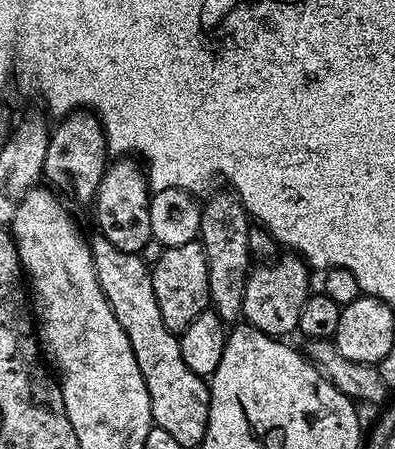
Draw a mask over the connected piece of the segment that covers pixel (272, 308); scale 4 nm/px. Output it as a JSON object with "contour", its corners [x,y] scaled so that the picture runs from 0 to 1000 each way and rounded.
{"contour":[[[719,566],[686,584],[661,586],[628,608],[623,646],[613,664],[613,704],[630,722],[663,735],[678,748],[729,753],[754,733],[754,699],[765,699],[765,673],[785,655],[780,612],[785,599],[749,566]]]}

